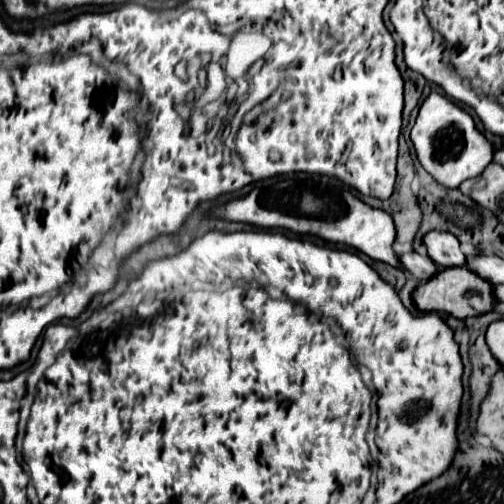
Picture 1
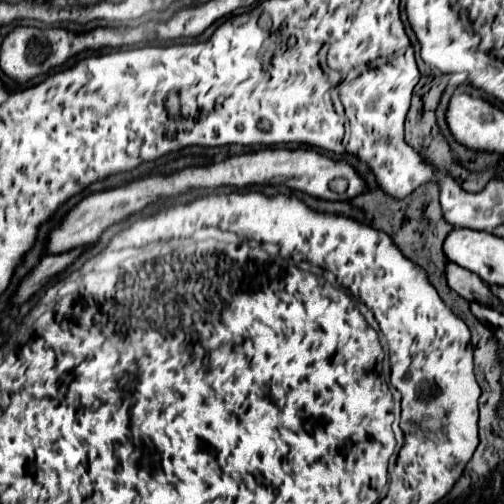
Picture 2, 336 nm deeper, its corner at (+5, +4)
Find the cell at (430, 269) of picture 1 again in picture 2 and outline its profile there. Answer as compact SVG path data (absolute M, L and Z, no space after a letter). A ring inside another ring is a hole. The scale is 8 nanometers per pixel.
M447 262L447 282L449 282L449 288L459 296L463 296L465 300L499 308L499 302L491 294L489 286L477 274L457 266L455 262Z

